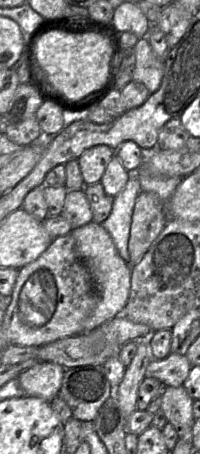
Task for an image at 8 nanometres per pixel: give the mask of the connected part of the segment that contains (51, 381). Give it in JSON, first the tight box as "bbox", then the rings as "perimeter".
{"bbox":[17,361,65,401],"perimeter":[[[40,361],[21,373],[17,380],[28,396],[52,401],[59,395],[65,368],[50,361]]]}

